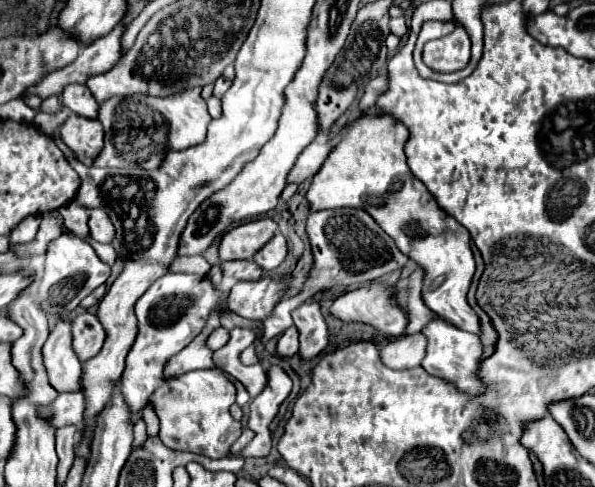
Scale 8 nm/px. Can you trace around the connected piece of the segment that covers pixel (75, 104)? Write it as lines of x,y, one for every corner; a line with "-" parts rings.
67,86
63,94
63,104
83,118
95,120
99,114
99,104
87,86

